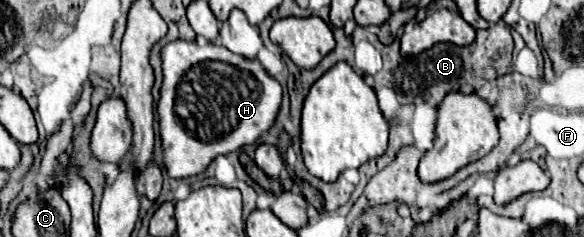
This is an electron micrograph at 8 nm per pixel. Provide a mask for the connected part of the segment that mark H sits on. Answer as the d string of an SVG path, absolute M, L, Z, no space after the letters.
M176 40L164 48L162 60L164 60L164 82L160 90L158 114L160 114L160 134L164 148L164 166L170 178L188 178L204 172L218 154L228 154L246 144L254 144L262 136L262 132L266 132L274 124L274 118L282 102L282 88L262 68L258 58L250 60L232 54L224 46L210 42L200 46L198 42Z

